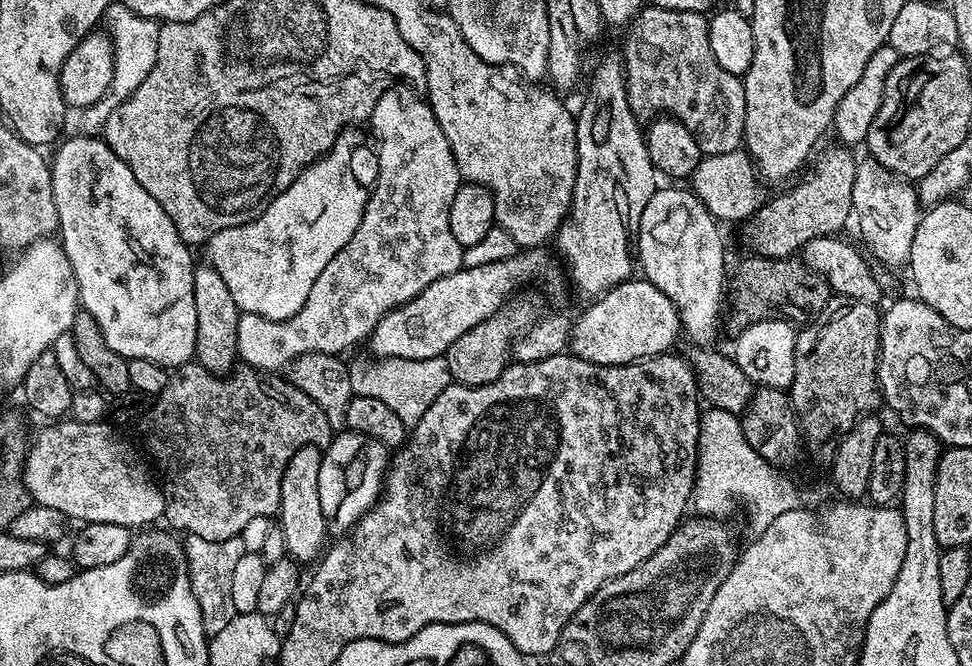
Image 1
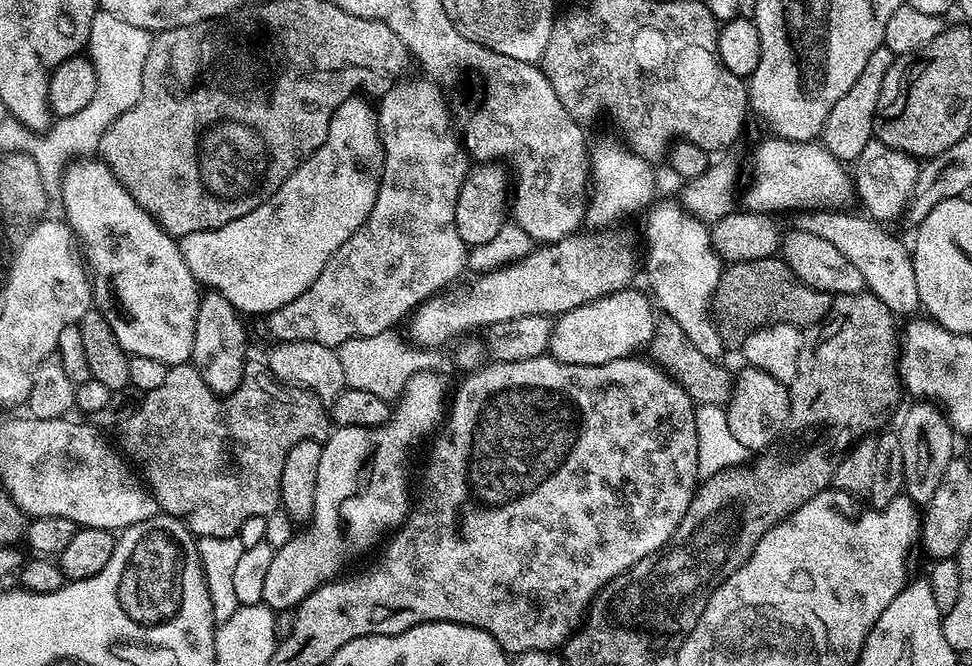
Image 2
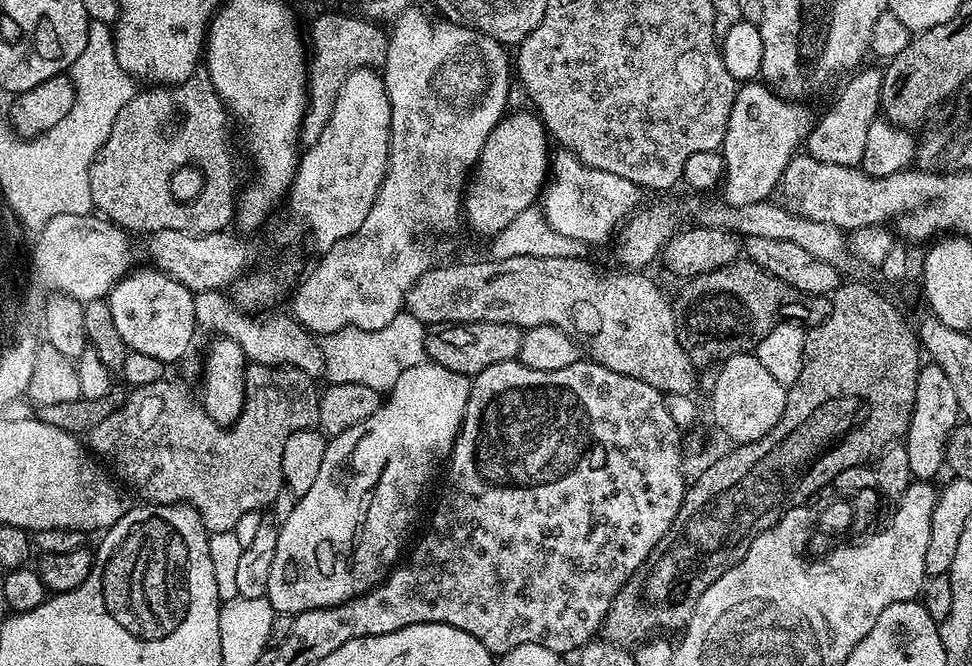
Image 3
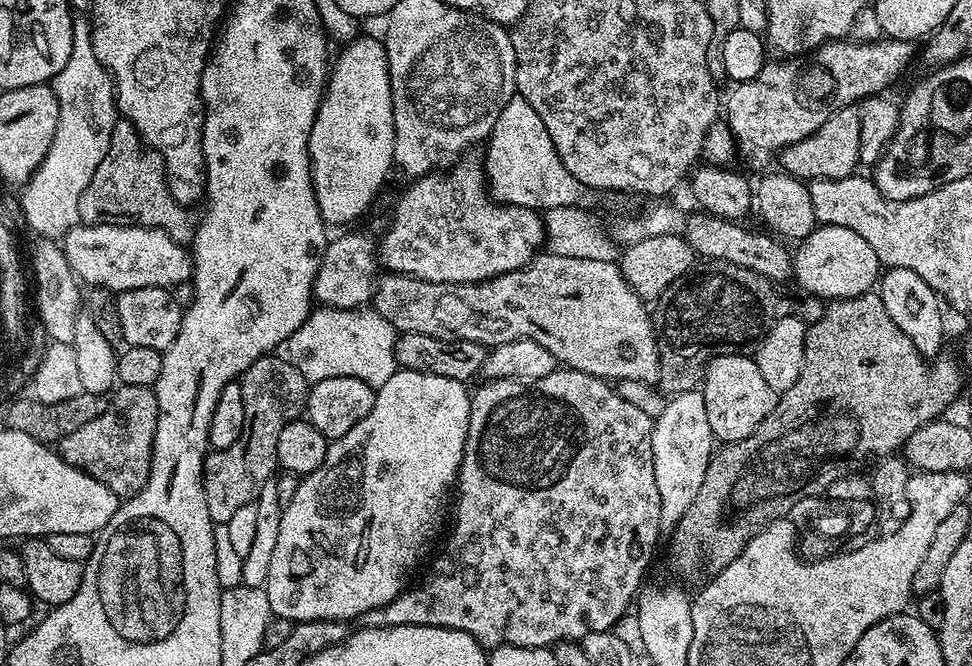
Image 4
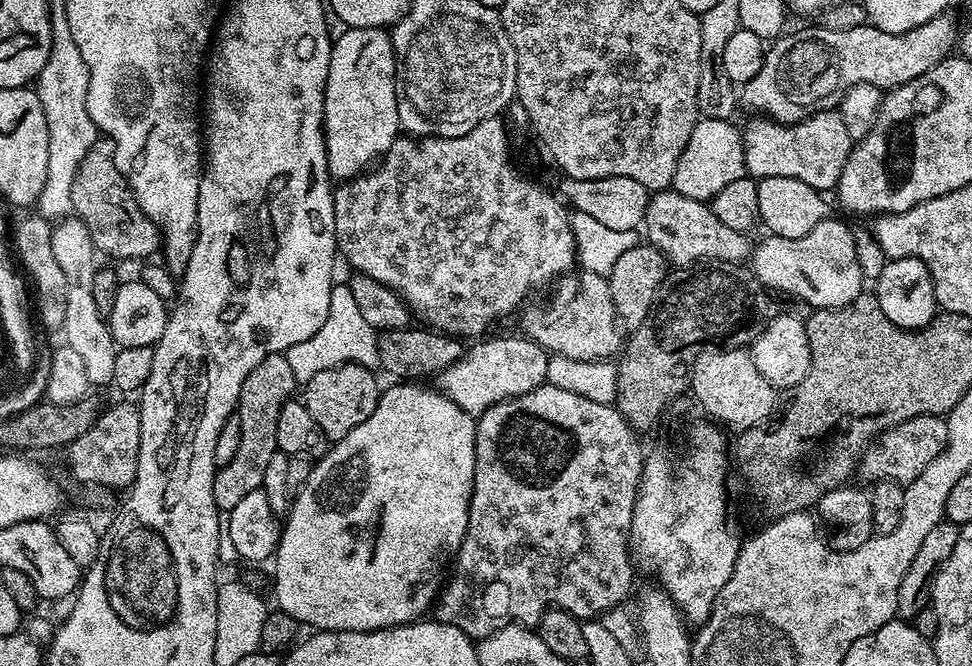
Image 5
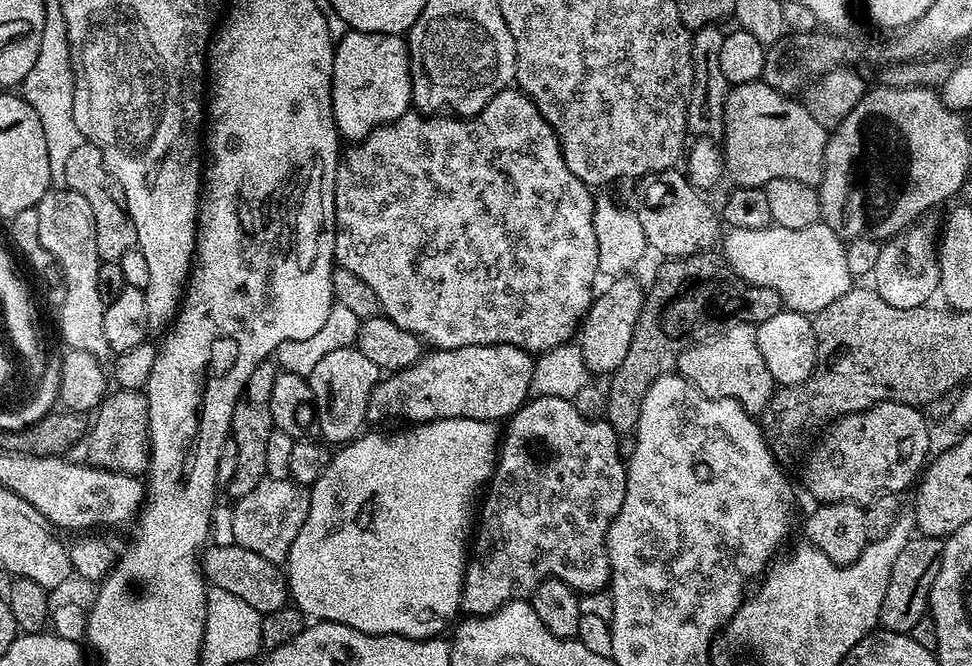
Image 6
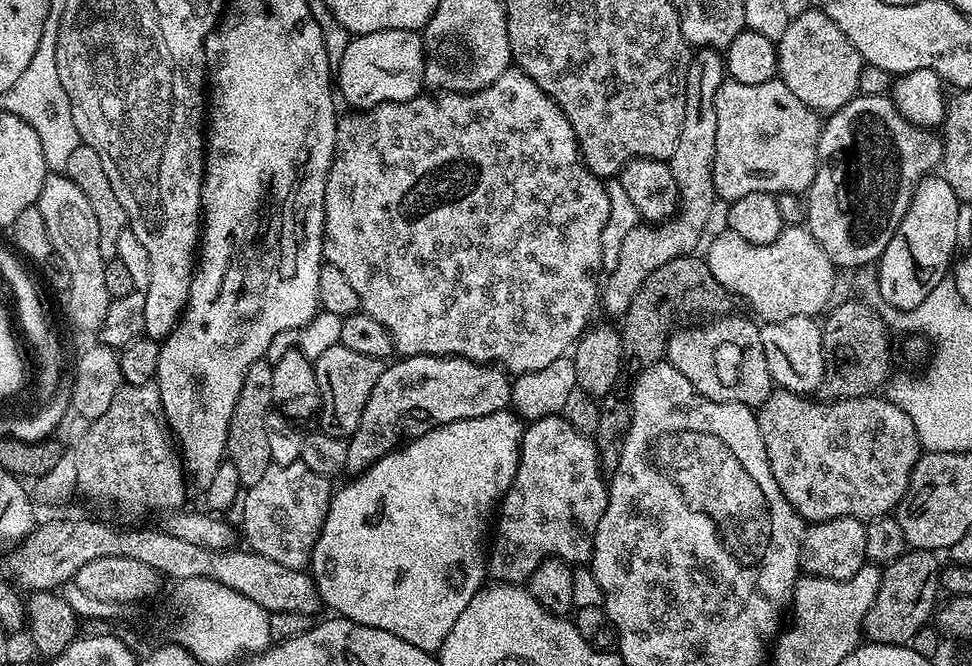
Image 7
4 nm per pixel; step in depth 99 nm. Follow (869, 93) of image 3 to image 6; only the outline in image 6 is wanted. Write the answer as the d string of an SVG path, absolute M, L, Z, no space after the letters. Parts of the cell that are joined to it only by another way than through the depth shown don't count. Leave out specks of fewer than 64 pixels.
M763 82L737 84L729 91L722 151L724 171L727 179L733 180L733 185L742 188L764 188L771 179L776 178L796 179L813 186L819 185L824 176L824 155L830 132L829 129L824 129L825 121L811 107L808 109L796 100L799 99Z

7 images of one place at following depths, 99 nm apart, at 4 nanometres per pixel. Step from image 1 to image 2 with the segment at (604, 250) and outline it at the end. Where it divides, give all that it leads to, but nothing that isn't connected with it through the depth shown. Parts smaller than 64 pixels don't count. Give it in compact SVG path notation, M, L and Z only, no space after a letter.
M604 148L590 160L590 205L586 220L596 230L615 225L612 224L615 220L646 207L656 192L656 176L651 170L653 167L635 152L621 149Z

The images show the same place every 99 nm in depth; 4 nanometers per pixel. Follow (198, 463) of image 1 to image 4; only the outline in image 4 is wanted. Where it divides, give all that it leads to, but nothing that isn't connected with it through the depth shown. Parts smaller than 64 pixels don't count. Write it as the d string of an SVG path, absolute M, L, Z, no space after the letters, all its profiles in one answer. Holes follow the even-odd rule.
M269 354L253 362L238 383L242 390L242 406L246 406L242 434L221 459L225 460L220 469L204 473L204 493L213 525L228 523L242 506L256 500L266 480L277 473L278 434L282 434L286 418L299 417L308 403L308 381L280 354ZM120 386L111 393L108 409L98 418L86 422L79 430L74 430L66 438L62 438L58 451L69 464L82 470L98 482L102 482L108 489L121 498L138 494L144 481L148 479L147 461L152 459L152 431L156 426L156 393L152 388L142 386Z

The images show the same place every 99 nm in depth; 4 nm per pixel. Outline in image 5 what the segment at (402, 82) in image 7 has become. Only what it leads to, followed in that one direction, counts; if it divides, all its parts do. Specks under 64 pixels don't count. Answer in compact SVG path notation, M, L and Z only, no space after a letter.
M348 28L342 35L332 41L332 53L330 54L330 70L326 78L326 90L324 91L324 145L328 158L328 173L333 181L349 182L361 174L369 171L383 157L401 135L402 129L398 118L398 102L396 101L396 51L392 45L391 35L382 28Z

